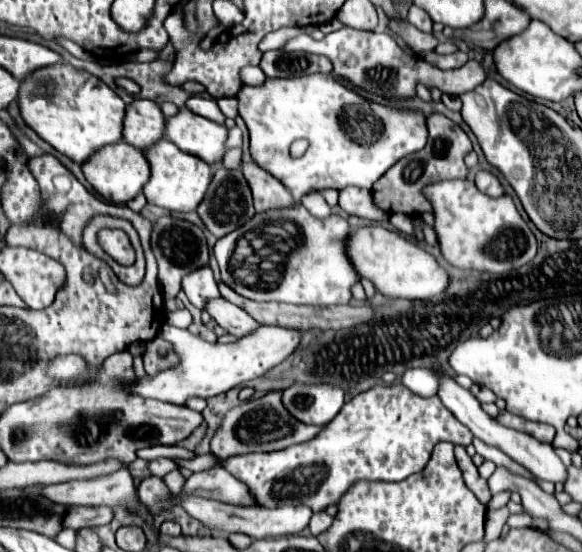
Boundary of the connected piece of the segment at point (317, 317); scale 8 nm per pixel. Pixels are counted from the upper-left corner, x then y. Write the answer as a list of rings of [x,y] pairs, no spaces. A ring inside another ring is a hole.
[[[219,281],[219,291],[223,295],[223,299],[235,303],[237,307],[241,307],[243,311],[247,311],[251,317],[255,317],[259,323],[263,325],[279,325],[285,329],[295,329],[295,331],[307,331],[307,329],[347,329],[347,327],[355,327],[359,323],[367,323],[373,319],[373,315],[377,313],[377,309],[369,307],[369,305],[361,305],[361,307],[351,307],[351,305],[341,305],[341,307],[297,307],[297,305],[283,305],[283,303],[257,303],[251,299],[241,297],[239,293],[235,293],[231,287],[227,287],[223,281]]]

